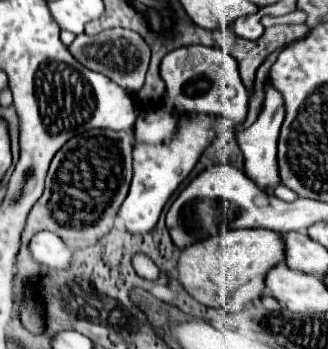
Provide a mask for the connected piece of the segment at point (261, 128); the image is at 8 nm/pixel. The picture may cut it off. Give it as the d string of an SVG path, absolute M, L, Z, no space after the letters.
M269 84L265 86L265 104L263 110L257 118L257 122L241 132L235 134L239 148L245 156L245 174L261 188L261 190L273 190L275 186L279 186L281 178L279 178L279 168L277 168L277 138L279 138L279 128L283 124L283 100L277 94L277 90L273 90Z

